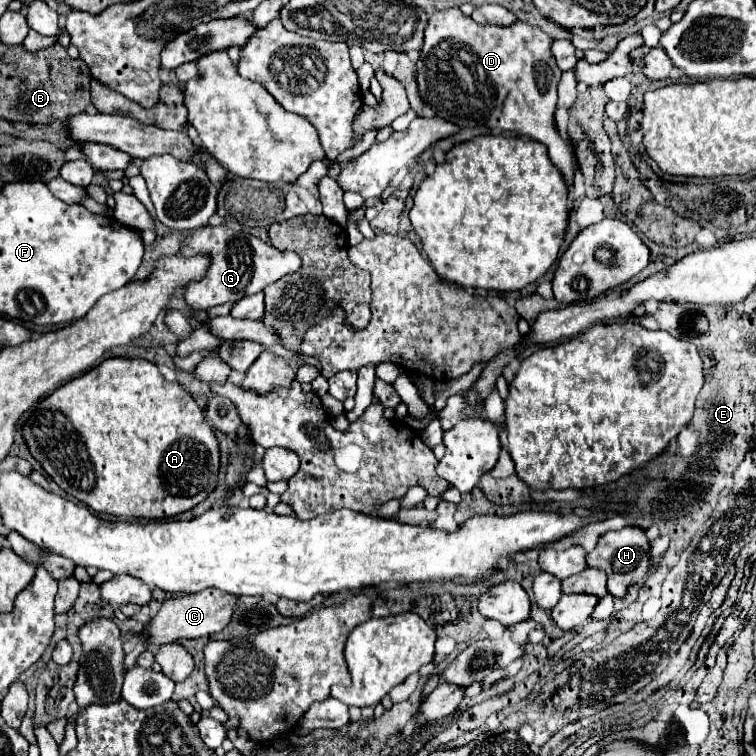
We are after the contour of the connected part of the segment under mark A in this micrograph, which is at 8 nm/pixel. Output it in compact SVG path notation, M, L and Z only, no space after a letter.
M108 359L98 367L90 369L82 377L76 377L56 389L50 397L46 397L32 417L24 425L24 439L30 447L34 459L44 467L44 471L74 499L86 503L96 513L110 513L118 517L132 517L132 519L166 519L178 513L190 511L198 503L202 503L218 485L218 471L220 471L220 447L214 429L206 423L206 413L196 405L192 395L178 385L176 381L164 379L158 367L146 359Z

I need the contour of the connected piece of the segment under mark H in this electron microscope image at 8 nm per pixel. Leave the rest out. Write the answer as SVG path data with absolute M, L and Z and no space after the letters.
M624 527L620 531L604 533L598 539L594 551L588 553L586 563L588 563L588 567L596 567L596 569L606 571L606 575L608 575L608 591L614 597L624 597L626 589L632 585L632 581L638 579L638 577L644 577L652 567L650 541L646 537L646 531L642 527Z

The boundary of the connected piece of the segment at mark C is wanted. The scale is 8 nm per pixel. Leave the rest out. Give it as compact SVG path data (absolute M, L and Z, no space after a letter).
M204 589L196 595L182 595L182 597L166 599L158 615L152 619L148 641L164 645L178 639L194 639L194 637L206 637L206 635L218 633L230 623L236 603L238 603L236 595L220 593L220 589Z

